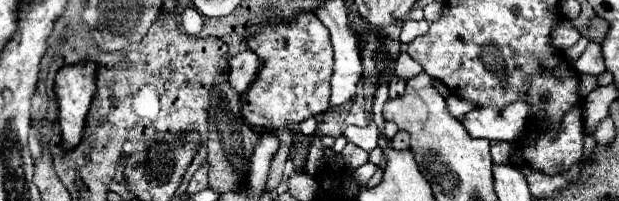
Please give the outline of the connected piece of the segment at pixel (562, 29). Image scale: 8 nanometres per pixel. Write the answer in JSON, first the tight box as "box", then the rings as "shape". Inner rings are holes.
{"box":[550,20,580,52],"shape":[[[560,20],[554,24],[554,34],[550,36],[550,46],[554,46],[554,50],[564,52],[566,48],[574,46],[578,42],[580,34],[578,30],[572,26],[570,20]]]}

